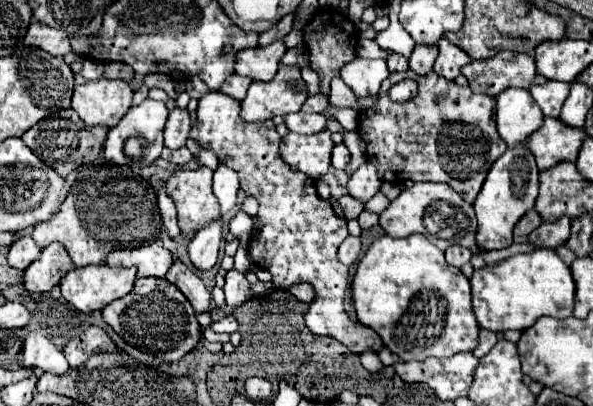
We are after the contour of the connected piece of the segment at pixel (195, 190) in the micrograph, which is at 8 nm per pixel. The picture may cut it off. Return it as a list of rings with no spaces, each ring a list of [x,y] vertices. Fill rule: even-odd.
[[[209,167],[173,171],[167,179],[167,193],[177,207],[179,229],[197,233],[209,221],[219,217],[219,203],[211,191],[213,171]]]

